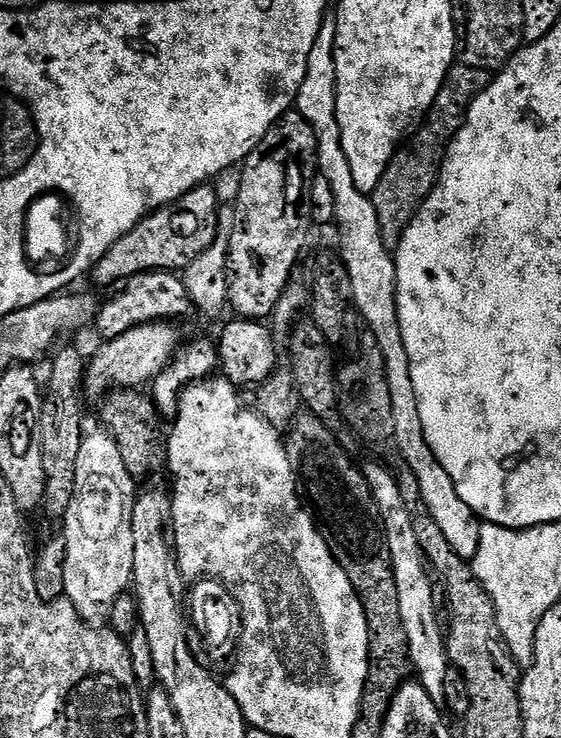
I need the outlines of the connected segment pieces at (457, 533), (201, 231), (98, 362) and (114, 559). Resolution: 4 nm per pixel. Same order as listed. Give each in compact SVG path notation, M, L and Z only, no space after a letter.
M325 15L318 38L314 42L314 50L310 50L310 62L306 62L306 78L302 78L302 86L296 95L295 111L310 122L316 135L316 159L319 175L324 176L334 192L334 223L340 235L340 254L342 265L348 271L353 305L360 311L362 319L368 323L372 331L374 347L382 354L386 382L390 386L390 410L392 411L392 440L404 459L407 471L418 482L418 490L426 510L431 514L438 530L463 560L471 562L478 550L481 521L475 512L458 498L458 490L442 470L438 458L434 458L434 450L426 442L426 434L422 430L422 418L418 414L418 398L414 394L414 382L410 378L410 362L406 358L406 346L402 342L402 330L398 322L396 309L396 262L390 246L382 238L382 230L378 222L378 210L374 210L374 202L369 193L358 190L354 186L354 174L350 174L350 162L346 162L346 154L342 150L342 138L336 113L336 18Z
M212 186L190 190L173 204L162 206L156 212L149 212L141 224L130 230L130 234L111 244L104 257L91 269L90 276L100 284L120 286L133 276L141 276L143 272L183 270L216 241L221 223L220 200Z
M168 322L143 324L141 328L126 330L118 338L103 341L84 369L83 395L100 402L115 389L139 389L151 385L156 376L168 368L181 347L182 339L172 327Z
M99 431L87 433L78 450L74 493L70 507L62 517L62 535L66 540L64 596L89 624L100 624L109 619L114 602L131 587L133 506L138 495L137 481L124 465L112 435Z

